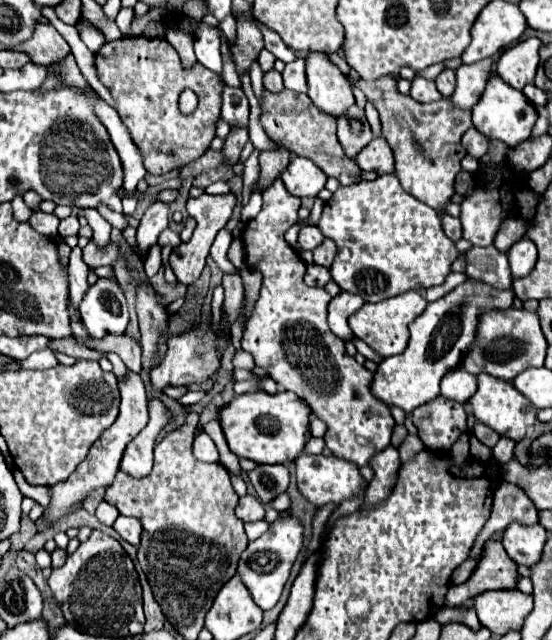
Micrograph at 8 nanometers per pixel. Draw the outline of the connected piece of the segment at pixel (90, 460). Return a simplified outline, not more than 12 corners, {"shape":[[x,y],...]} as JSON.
{"shape":[[139,374],[119,382],[121,408],[89,456],[53,486],[45,514],[59,520],[107,488],[129,444],[149,422]]}

